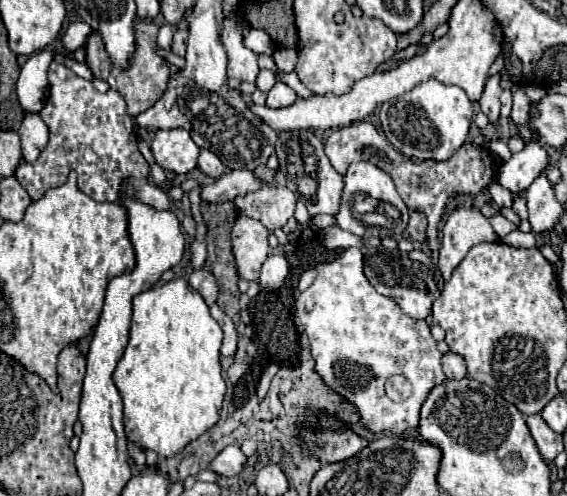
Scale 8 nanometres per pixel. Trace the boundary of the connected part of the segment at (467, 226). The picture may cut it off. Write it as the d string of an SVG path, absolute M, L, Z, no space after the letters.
M456 207L442 229L438 269L442 271L443 279L450 277L452 269L466 257L470 247L494 241L498 241L496 231L478 209Z

